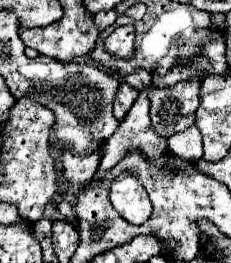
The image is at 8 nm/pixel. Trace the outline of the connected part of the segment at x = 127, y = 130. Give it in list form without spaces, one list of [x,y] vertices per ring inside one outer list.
[[[144,90],[140,92],[128,116],[120,122],[118,130],[108,138],[102,158],[100,158],[98,172],[94,174],[92,182],[102,182],[102,178],[106,178],[106,174],[126,154],[130,154],[130,150],[142,152],[152,164],[156,162],[156,158],[166,154],[166,142],[150,128],[148,110],[150,110],[150,100],[148,100],[148,92]]]

